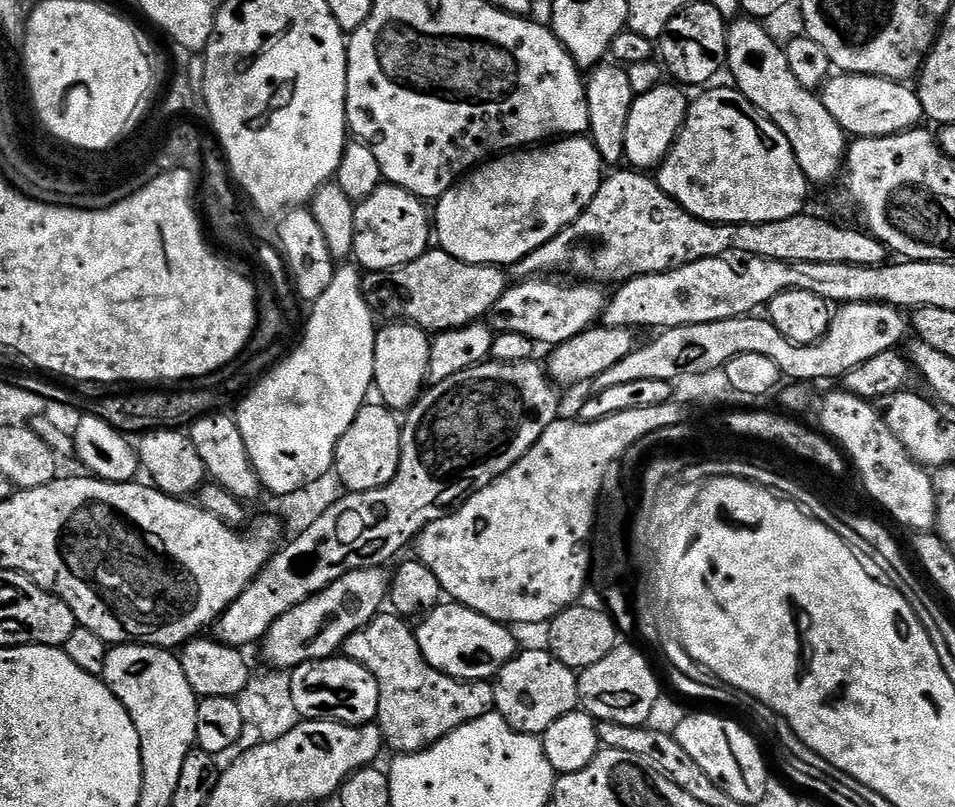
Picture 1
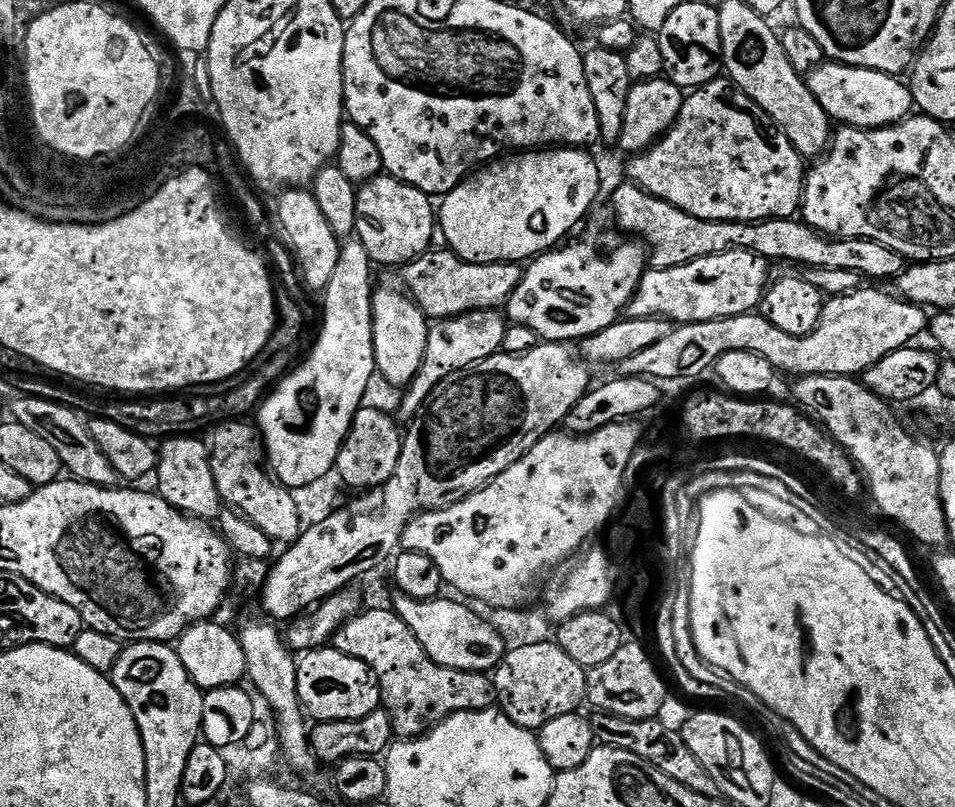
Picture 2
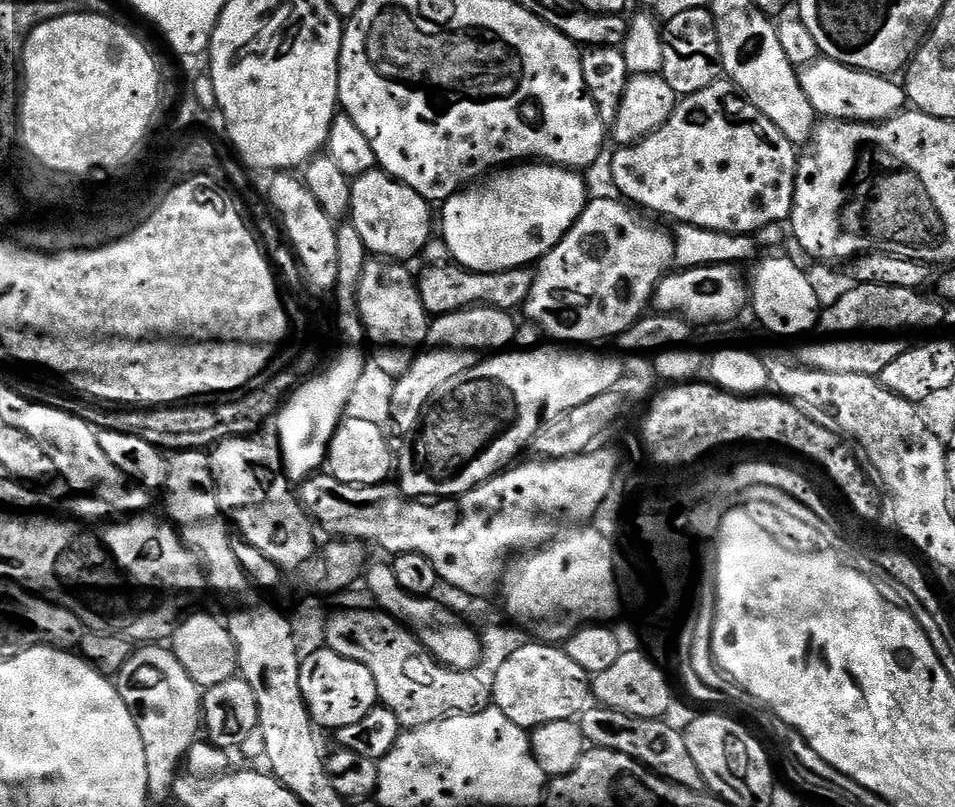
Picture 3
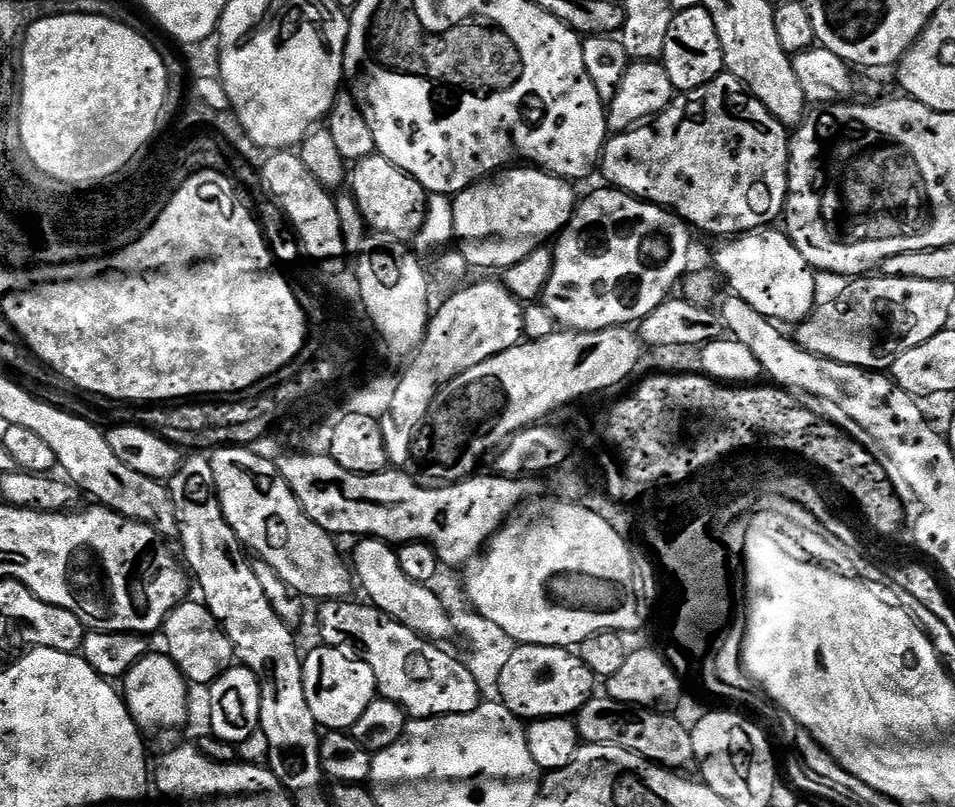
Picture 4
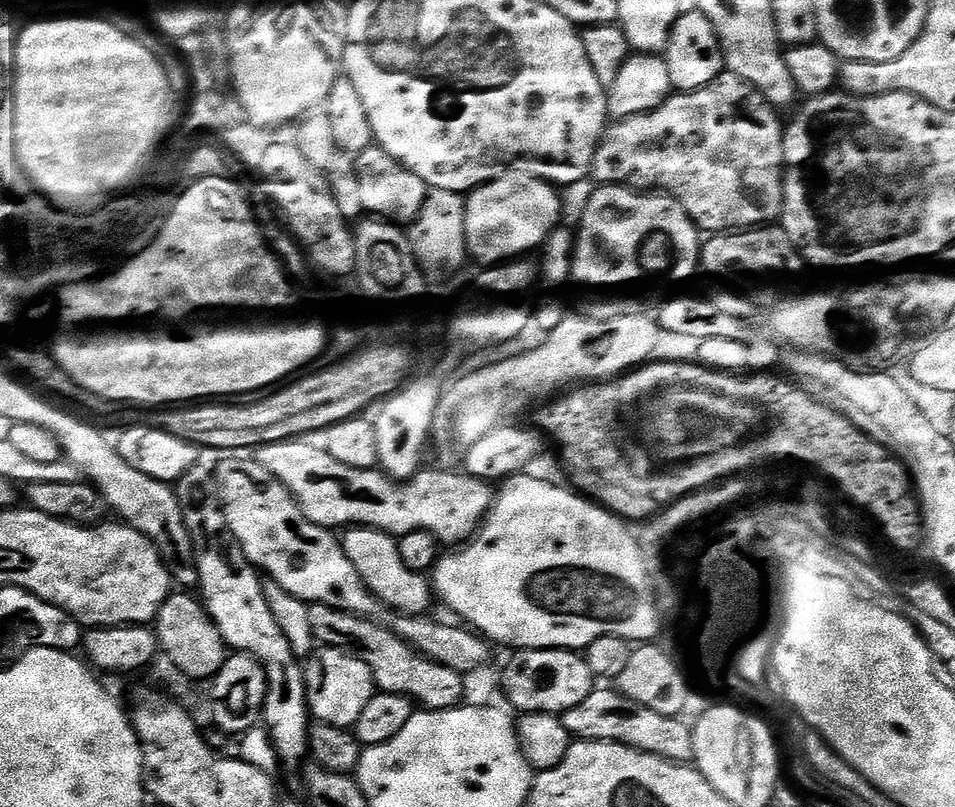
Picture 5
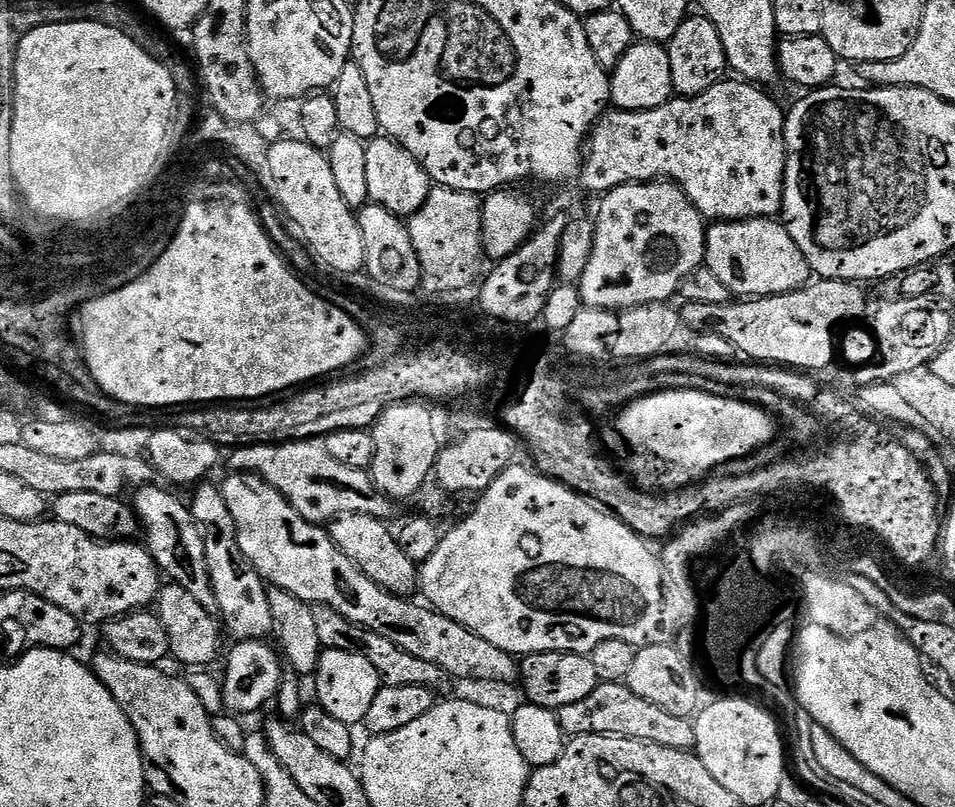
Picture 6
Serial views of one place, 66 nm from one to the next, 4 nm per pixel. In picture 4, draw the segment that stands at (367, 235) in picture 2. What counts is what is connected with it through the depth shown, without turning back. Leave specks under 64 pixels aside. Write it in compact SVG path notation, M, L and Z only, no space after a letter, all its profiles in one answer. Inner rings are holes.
M373 154L355 161L350 168L350 191L358 202L358 210L362 212L365 224L373 233L381 232L405 242L419 234L426 218L429 193L385 156Z

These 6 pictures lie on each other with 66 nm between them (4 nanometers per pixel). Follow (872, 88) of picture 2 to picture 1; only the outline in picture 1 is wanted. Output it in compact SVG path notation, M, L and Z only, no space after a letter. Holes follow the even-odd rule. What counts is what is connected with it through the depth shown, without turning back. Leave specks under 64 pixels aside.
M836 74L825 82L822 99L826 110L834 114L834 122L838 122L838 126L842 126L849 137L897 136L909 132L925 119L919 91L915 87L908 87L912 86L881 76Z

